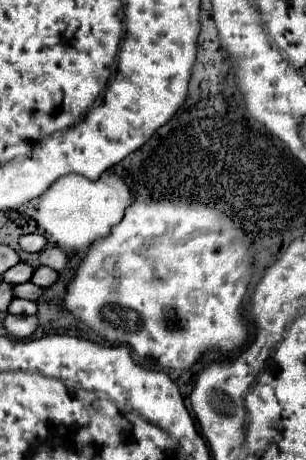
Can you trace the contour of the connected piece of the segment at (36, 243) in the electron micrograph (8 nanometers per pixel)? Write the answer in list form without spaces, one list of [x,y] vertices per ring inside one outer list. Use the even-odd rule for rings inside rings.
[[[33,233],[33,235],[23,235],[23,237],[19,239],[19,245],[21,245],[21,249],[27,251],[27,253],[39,253],[39,251],[45,249],[47,239],[45,239],[43,235],[37,235],[37,233]]]

